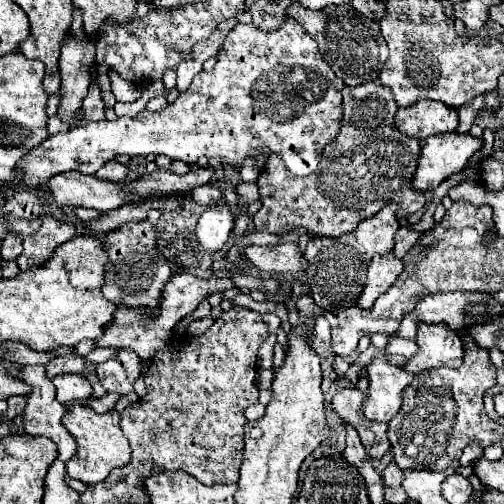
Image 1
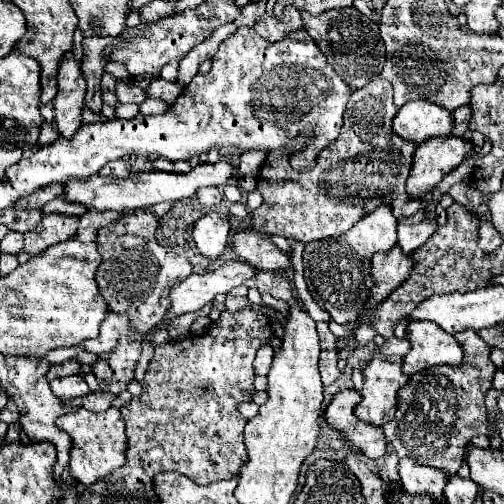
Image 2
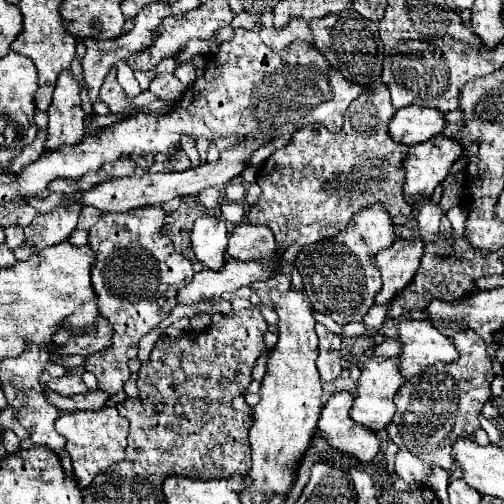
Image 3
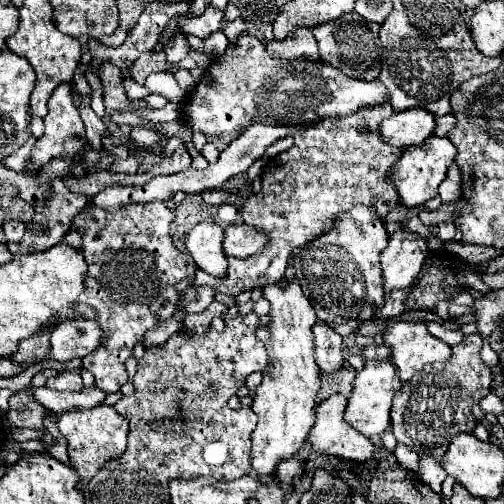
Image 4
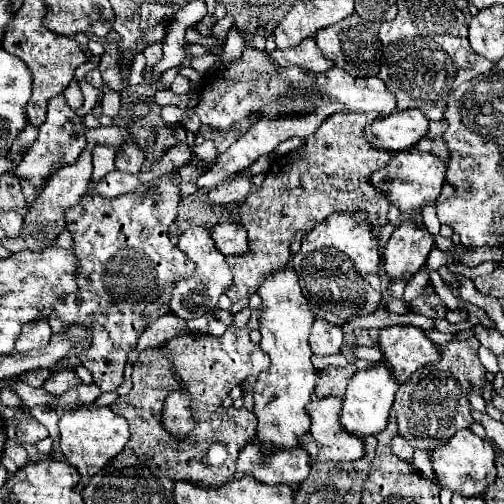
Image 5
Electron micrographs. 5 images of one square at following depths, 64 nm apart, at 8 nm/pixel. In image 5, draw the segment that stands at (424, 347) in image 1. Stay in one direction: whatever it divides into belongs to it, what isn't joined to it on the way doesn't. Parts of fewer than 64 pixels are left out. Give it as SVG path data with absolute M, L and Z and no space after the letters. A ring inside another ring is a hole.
M404 324L382 328L380 348L384 352L384 362L390 366L400 384L424 364L432 364L442 358L442 350L438 350L422 328Z

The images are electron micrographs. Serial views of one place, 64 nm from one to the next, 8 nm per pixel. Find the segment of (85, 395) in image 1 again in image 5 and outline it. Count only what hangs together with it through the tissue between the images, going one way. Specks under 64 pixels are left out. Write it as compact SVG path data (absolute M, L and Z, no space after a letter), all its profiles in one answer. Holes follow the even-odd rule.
M64 368L64 370L54 370L52 376L44 382L44 390L48 390L54 396L64 394L66 390L80 386L82 380L76 376L76 372L72 368Z

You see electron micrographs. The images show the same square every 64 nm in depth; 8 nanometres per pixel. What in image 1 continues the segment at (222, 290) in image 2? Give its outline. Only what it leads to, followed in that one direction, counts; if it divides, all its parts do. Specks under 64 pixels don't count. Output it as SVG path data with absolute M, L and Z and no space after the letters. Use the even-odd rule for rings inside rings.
M190 272L176 274L176 276L172 276L172 280L162 290L156 314L152 314L150 308L142 308L142 306L140 308L128 308L126 304L118 306L112 324L108 326L108 330L104 332L104 336L96 340L96 344L98 346L118 346L118 348L124 346L124 348L132 348L144 362L152 360L152 356L160 348L164 348L164 344L172 336L172 328L176 326L176 322L180 318L184 318L186 314L194 312L196 306L198 306L198 302L204 296L210 296L216 290L230 290L230 288L232 288L232 280L226 278L226 276L214 276L210 280L202 280L202 278L196 278Z

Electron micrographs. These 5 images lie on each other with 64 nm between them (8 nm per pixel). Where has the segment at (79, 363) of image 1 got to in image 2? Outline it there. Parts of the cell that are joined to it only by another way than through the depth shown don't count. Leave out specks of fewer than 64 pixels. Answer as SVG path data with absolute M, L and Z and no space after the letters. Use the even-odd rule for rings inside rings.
M70 359L60 364L60 366L52 366L46 374L47 380L58 378L58 376L69 376L80 372L80 364L76 359Z

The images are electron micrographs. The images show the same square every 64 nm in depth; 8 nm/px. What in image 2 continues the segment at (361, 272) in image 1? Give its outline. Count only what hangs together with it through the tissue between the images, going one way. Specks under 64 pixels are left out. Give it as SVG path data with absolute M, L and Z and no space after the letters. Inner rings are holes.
M380 206L376 212L358 220L344 236L308 242L304 248L304 278L308 290L322 310L326 310L334 322L354 322L364 310L364 296L372 288L372 276L368 276L370 260L376 252L396 246L398 220L392 216L392 208Z

